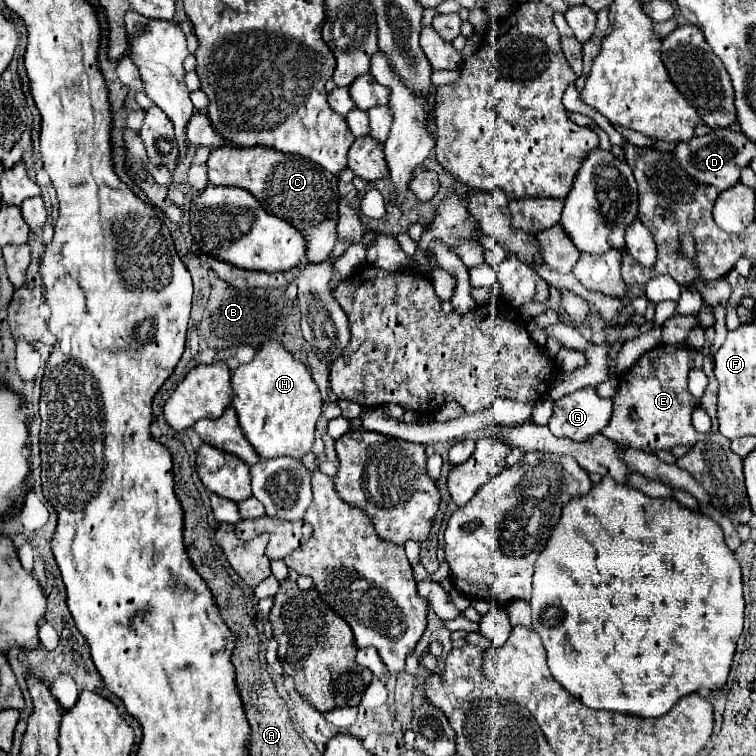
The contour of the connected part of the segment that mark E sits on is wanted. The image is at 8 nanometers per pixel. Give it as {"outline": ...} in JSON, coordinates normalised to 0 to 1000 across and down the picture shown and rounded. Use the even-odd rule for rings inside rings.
{"outline":[[[906,455],[898,458],[866,458],[858,466],[853,466],[835,489],[829,489],[821,497],[819,516],[811,526],[811,550],[798,577],[808,579],[811,585],[821,590],[835,590],[845,593],[851,598],[866,598],[866,595],[888,595],[890,590],[898,587],[919,587],[922,582],[930,579],[917,561],[914,561],[914,548],[919,540],[930,540],[943,563],[940,571],[951,569],[948,561],[948,503],[943,497],[943,474],[938,468],[930,468],[919,460],[911,460]],[[917,487],[925,487],[933,492],[938,500],[938,508],[933,513],[933,521],[927,529],[917,526],[909,516],[911,505],[911,492]]]}

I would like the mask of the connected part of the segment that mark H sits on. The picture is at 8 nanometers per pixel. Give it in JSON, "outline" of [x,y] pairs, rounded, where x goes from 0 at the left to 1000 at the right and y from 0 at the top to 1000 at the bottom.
{"outline":[[[358,447],[348,450],[345,458],[340,460],[337,474],[308,492],[306,508],[308,508],[308,540],[313,542],[316,561],[327,582],[335,587],[335,593],[345,606],[366,606],[366,603],[398,606],[411,595],[417,582],[417,561],[427,537],[425,521],[411,500],[409,487],[396,476],[390,476],[388,468],[380,460],[374,460],[374,455],[369,455],[369,450]]]}

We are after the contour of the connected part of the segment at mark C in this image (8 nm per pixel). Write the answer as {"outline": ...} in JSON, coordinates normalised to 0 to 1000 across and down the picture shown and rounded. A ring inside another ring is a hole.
{"outline":[[[295,193],[282,196],[274,212],[276,238],[284,246],[316,246],[329,251],[353,280],[385,294],[390,302],[403,307],[409,317],[409,347],[422,349],[438,341],[440,325],[446,320],[446,233],[422,217],[393,206],[377,204],[351,193],[335,196],[313,196]]]}

